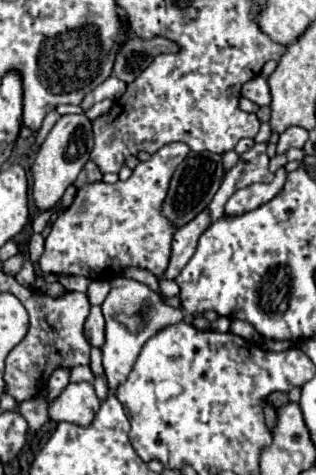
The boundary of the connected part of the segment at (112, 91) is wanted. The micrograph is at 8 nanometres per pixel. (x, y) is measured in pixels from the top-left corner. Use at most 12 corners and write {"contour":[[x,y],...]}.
{"contour":[[110,76],[92,90],[82,108],[90,108],[104,98],[118,100],[126,84],[118,76]]}

